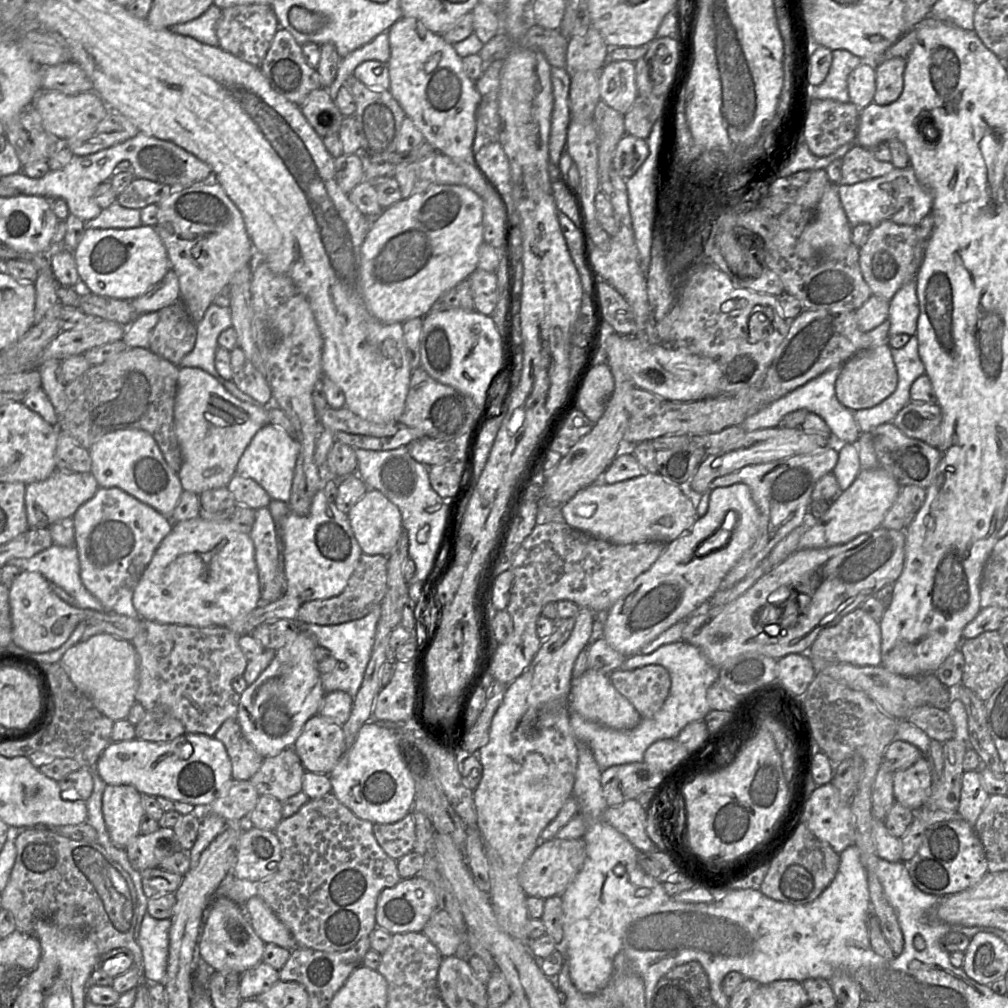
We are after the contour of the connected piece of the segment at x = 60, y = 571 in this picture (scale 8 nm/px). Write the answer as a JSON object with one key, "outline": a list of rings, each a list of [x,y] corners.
{"outline":[[[53,544],[31,557],[13,558],[7,563],[21,570],[41,573],[49,582],[71,595],[78,608],[106,612],[100,601],[82,583],[79,556],[75,545]]]}

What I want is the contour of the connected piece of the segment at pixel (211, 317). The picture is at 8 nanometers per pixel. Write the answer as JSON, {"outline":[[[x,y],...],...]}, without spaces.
{"outline":[[[212,303],[200,323],[197,324],[197,338],[193,350],[176,366],[202,369],[217,379],[227,391],[239,400],[257,404],[252,397],[240,391],[232,381],[222,378],[215,368],[215,352],[219,346],[218,337],[221,332],[231,326],[230,307],[219,307]]]}

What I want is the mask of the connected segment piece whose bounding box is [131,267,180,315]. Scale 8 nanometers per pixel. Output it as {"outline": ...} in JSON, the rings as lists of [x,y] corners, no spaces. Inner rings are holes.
{"outline":[[[171,267],[164,278],[142,296],[131,300],[136,312],[141,315],[160,311],[180,300],[179,279]]]}

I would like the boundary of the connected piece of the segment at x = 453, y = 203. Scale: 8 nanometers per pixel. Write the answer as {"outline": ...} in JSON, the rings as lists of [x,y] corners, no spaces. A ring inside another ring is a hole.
{"outline":[[[435,185],[383,210],[378,220],[372,224],[361,247],[361,288],[369,312],[383,324],[404,323],[410,319],[423,318],[442,295],[467,279],[478,268],[478,250],[483,242],[483,201],[473,190],[463,185]]]}

